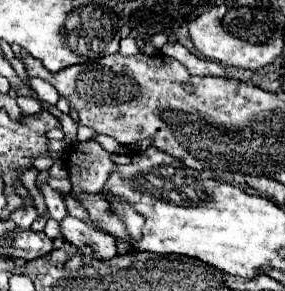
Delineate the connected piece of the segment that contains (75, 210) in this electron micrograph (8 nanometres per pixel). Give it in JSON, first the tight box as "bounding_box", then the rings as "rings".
{"bounding_box":[65,196,89,222],"rings":[[[67,196],[65,200],[67,200],[67,212],[69,212],[71,216],[81,218],[83,222],[89,222],[89,220],[87,220],[87,212],[83,212],[83,206],[81,206],[73,196]]]}

